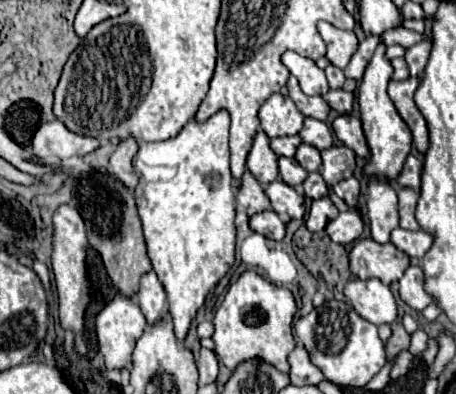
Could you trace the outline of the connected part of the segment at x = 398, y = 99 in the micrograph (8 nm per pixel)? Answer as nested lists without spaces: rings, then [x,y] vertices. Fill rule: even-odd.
[[[408,77],[404,81],[390,81],[388,83],[388,95],[390,95],[396,111],[406,121],[406,125],[410,127],[410,131],[414,135],[414,147],[418,149],[418,153],[426,153],[428,145],[430,145],[426,119],[422,117],[422,113],[418,111],[416,103],[412,99],[418,85],[420,85],[418,77]]]

